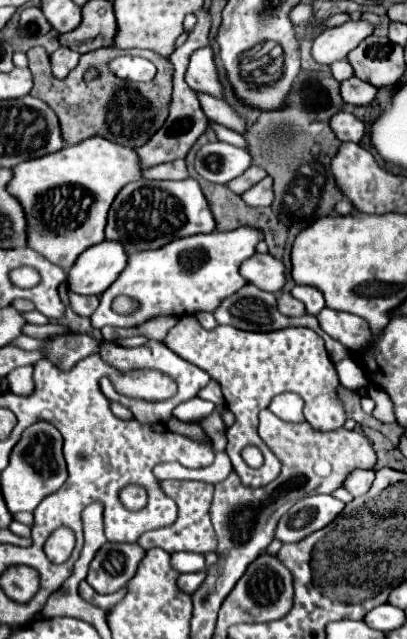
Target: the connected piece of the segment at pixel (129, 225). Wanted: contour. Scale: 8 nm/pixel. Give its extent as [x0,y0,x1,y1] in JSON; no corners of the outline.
[106,178,216,254]

